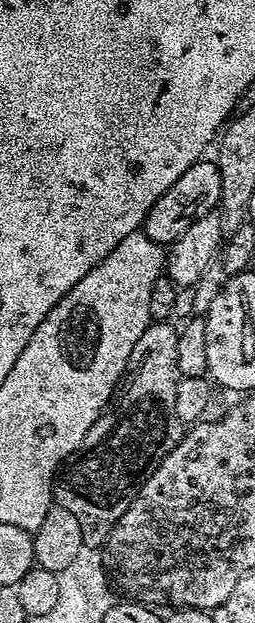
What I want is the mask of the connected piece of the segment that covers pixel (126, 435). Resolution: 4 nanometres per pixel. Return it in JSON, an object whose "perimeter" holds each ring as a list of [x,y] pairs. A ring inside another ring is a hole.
{"perimeter":[[[154,321],[140,333],[112,406],[88,429],[84,441],[62,464],[54,480],[54,503],[80,521],[83,548],[101,548],[105,544],[144,481],[182,440],[184,424],[176,417],[178,331],[172,324]]]}

